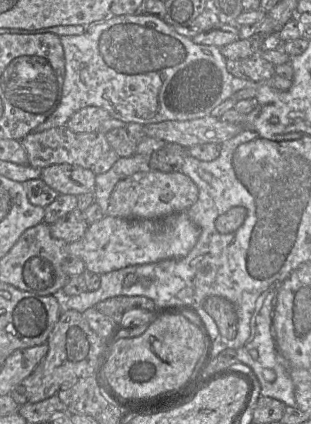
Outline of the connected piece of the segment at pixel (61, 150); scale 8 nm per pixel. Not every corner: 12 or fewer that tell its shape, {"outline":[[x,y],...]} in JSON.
{"outline":[[66,125],[21,142],[28,164],[67,163],[99,175],[119,158],[102,131]]}

